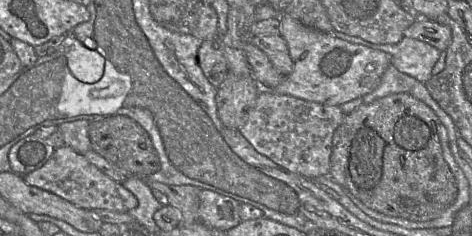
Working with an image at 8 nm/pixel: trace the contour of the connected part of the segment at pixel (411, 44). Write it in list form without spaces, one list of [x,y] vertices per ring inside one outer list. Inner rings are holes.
[[[333,30],[331,35],[353,44],[388,53],[391,57],[391,64],[399,72],[407,74],[423,84],[432,77],[433,67],[442,52],[426,42],[409,37],[403,37],[396,44],[373,44],[359,37],[349,36],[336,30]]]

